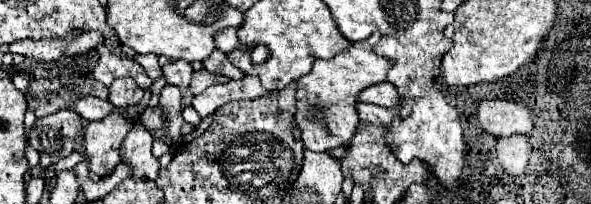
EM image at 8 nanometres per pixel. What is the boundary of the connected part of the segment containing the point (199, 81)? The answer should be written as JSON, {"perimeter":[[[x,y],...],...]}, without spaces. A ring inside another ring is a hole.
{"perimeter":[[[198,70],[192,74],[192,82],[190,82],[190,92],[192,94],[200,94],[204,88],[212,86],[212,84],[226,84],[228,78],[226,76],[218,76],[218,74],[210,74],[208,70]]]}

